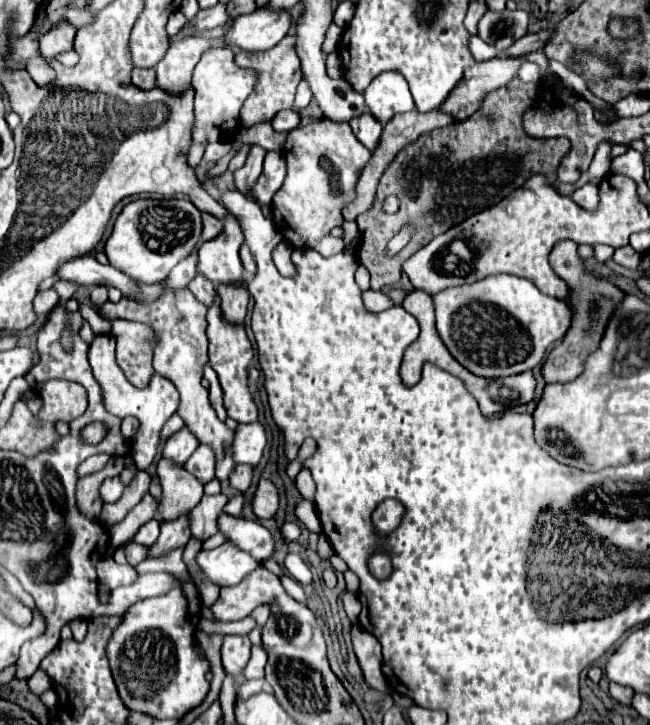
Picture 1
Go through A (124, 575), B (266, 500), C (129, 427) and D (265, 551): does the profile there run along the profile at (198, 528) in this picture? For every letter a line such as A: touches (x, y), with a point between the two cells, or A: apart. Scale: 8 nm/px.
A: apart
B: apart
C: apart
D: touches (218, 522)

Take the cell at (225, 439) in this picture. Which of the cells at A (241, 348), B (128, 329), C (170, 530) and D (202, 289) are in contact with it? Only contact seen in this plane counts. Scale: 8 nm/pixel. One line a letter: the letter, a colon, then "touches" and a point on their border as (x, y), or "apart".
A: touches (207, 336)
B: touches (134, 321)
C: apart
D: touches (196, 298)

